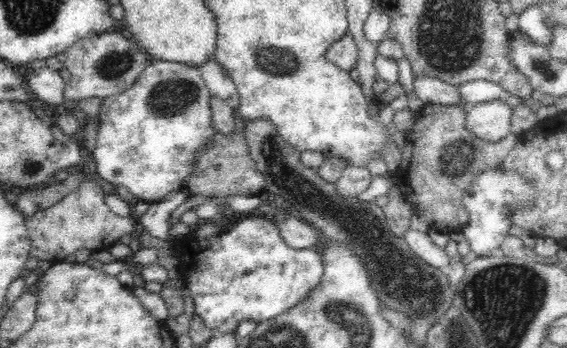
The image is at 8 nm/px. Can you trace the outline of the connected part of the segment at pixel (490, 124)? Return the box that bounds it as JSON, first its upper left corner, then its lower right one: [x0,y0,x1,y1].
[466,100,512,142]

